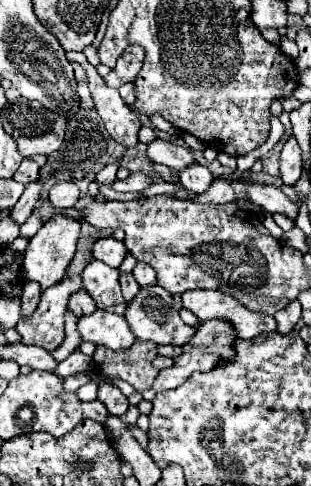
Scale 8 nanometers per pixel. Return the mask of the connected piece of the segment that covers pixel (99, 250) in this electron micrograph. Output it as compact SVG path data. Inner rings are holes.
M114 237L108 239L100 239L100 243L94 243L92 247L92 255L104 263L108 263L108 267L118 269L126 257L128 249L124 247L122 241L116 241Z

